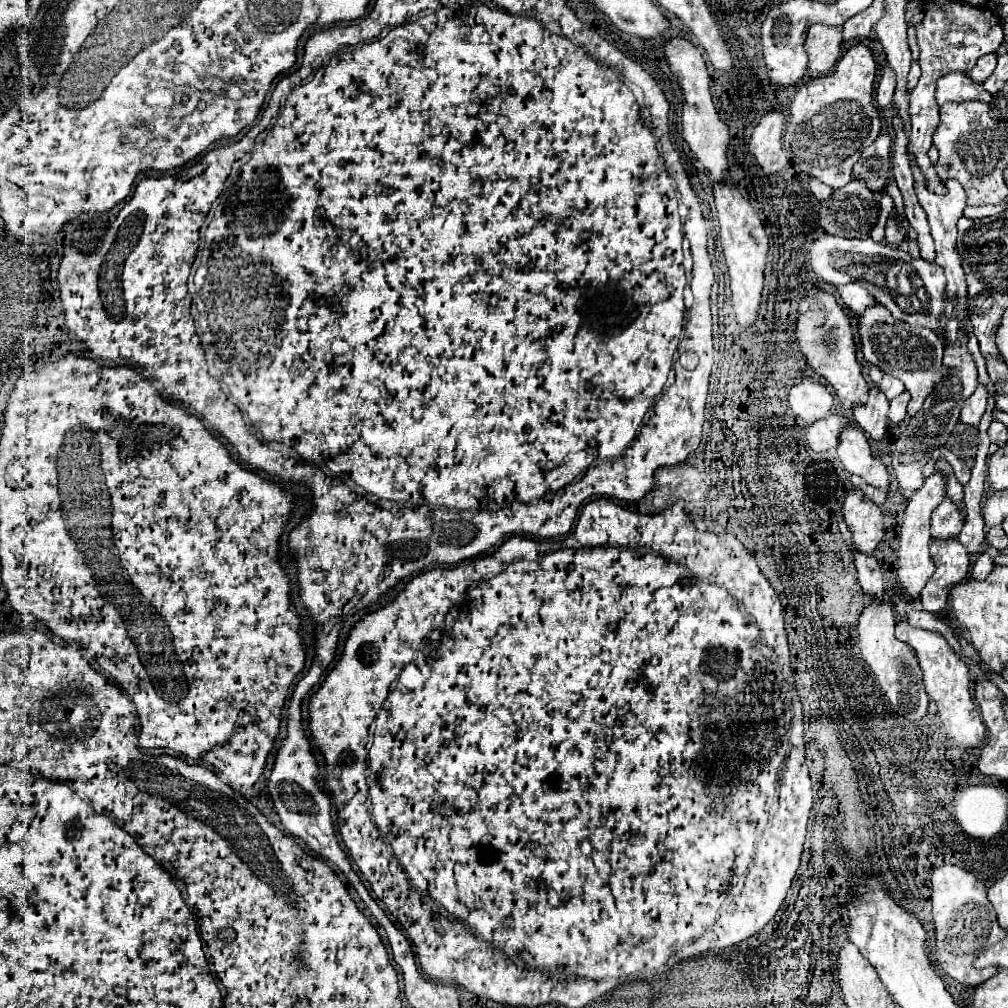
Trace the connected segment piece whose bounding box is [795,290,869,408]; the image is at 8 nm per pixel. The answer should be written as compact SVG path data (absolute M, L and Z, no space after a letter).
M815 290L815 294L805 294L805 298L801 298L799 302L799 320L795 334L799 338L799 342L795 342L799 346L799 352L805 354L811 368L833 386L835 396L851 408L863 406L869 396L869 384L863 380L861 366L855 356L855 342L849 318L841 310L837 300L823 290Z

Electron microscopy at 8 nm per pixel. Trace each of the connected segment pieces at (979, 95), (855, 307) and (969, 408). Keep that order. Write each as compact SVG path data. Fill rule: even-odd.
M945 74L937 80L937 90L935 98L937 104L943 106L945 102L967 102L967 100L977 100L977 102L989 102L991 94L983 94L983 86L971 82L965 74Z
M859 284L841 286L841 288L837 288L837 294L843 300L843 304L851 312L855 312L855 314L861 314L865 308L869 308L869 306L875 304L875 298L863 286L859 286Z
M979 386L973 396L965 402L963 410L961 410L961 422L965 426L971 426L971 428L977 428L979 426L979 420L981 416L985 414L985 406L987 406L987 387Z

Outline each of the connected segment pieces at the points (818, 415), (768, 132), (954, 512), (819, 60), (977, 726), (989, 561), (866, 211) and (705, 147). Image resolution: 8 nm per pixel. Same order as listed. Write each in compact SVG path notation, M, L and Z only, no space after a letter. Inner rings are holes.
M803 380L797 386L787 390L787 410L799 418L799 422L813 422L823 419L830 414L833 406L833 394L827 386L819 382Z
M773 110L767 112L753 130L749 152L755 156L757 166L763 170L765 176L779 172L789 162L781 146L783 126L785 126L785 116Z
M945 498L931 514L931 538L947 540L957 538L963 528L963 518L951 498Z
M813 24L807 32L805 52L813 74L827 74L841 56L841 26Z
M897 618L895 636L901 642L905 642L917 656L917 662L923 672L925 692L927 692L929 700L933 700L937 704L941 734L951 734L951 742L947 742L947 744L953 744L953 748L951 748L953 754L973 752L973 750L981 748L983 740L985 740L985 728L983 728L981 714L979 714L975 700L971 696L971 690L969 690L971 680L969 680L969 670L967 670L965 662L949 648L949 644L945 642L945 638L939 632L927 632L927 630L913 628L903 618ZM961 728L965 728L965 732Z
M981 554L981 556L977 558L977 562L973 564L971 578L973 578L973 580L985 580L991 570L993 570L993 558L987 556L987 554Z
M853 180L843 188L837 188L819 206L819 226L827 234L837 234L843 238L867 238L879 216L879 202L875 194L865 186L863 180Z
M671 38L665 44L665 52L669 56L671 74L677 78L681 90L685 90L685 106L683 106L683 138L689 148L695 152L697 160L705 166L705 170L715 178L721 180L727 174L727 146L729 146L729 130L721 122L715 104L709 92L709 74L703 54L697 46L693 46L685 38Z

